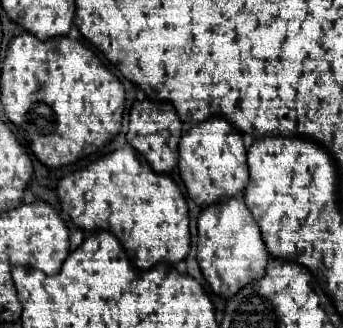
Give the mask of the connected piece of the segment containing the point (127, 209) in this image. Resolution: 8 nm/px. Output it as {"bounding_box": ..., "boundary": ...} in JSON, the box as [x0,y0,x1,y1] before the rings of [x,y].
{"bounding_box":[58,146,188,270],"boundary":[[[130,146],[62,178],[58,182],[58,198],[76,228],[84,232],[112,232],[138,270],[150,270],[156,264],[172,266],[188,256],[188,206],[180,188],[172,178],[156,174],[148,164],[142,164]]]}

